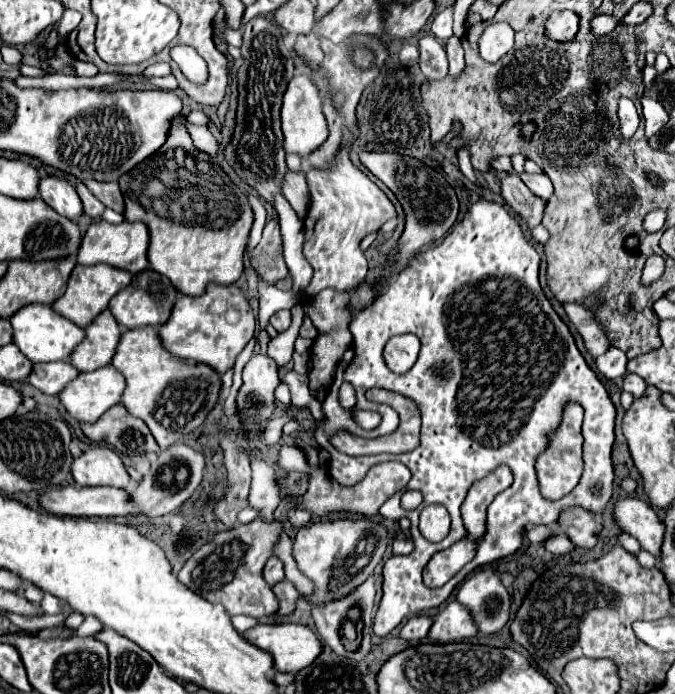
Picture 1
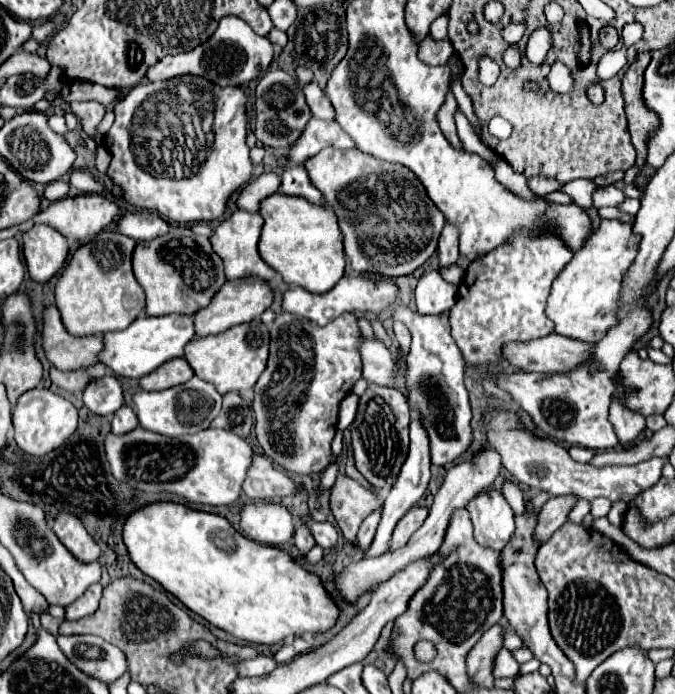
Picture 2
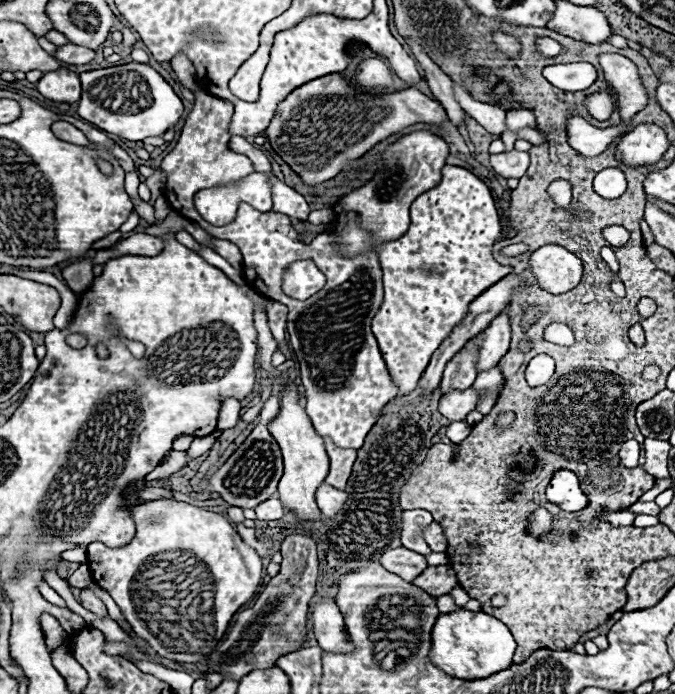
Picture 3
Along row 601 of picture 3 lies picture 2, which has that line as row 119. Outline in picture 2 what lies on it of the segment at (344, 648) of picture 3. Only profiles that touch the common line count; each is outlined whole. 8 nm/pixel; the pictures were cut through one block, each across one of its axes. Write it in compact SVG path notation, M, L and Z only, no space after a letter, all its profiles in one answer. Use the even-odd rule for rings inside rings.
M314 80L310 84L306 84L302 90L304 90L306 102L308 102L314 118L322 118L322 120L334 118L334 108L332 108L330 100L326 98L326 94L320 90L320 86Z

